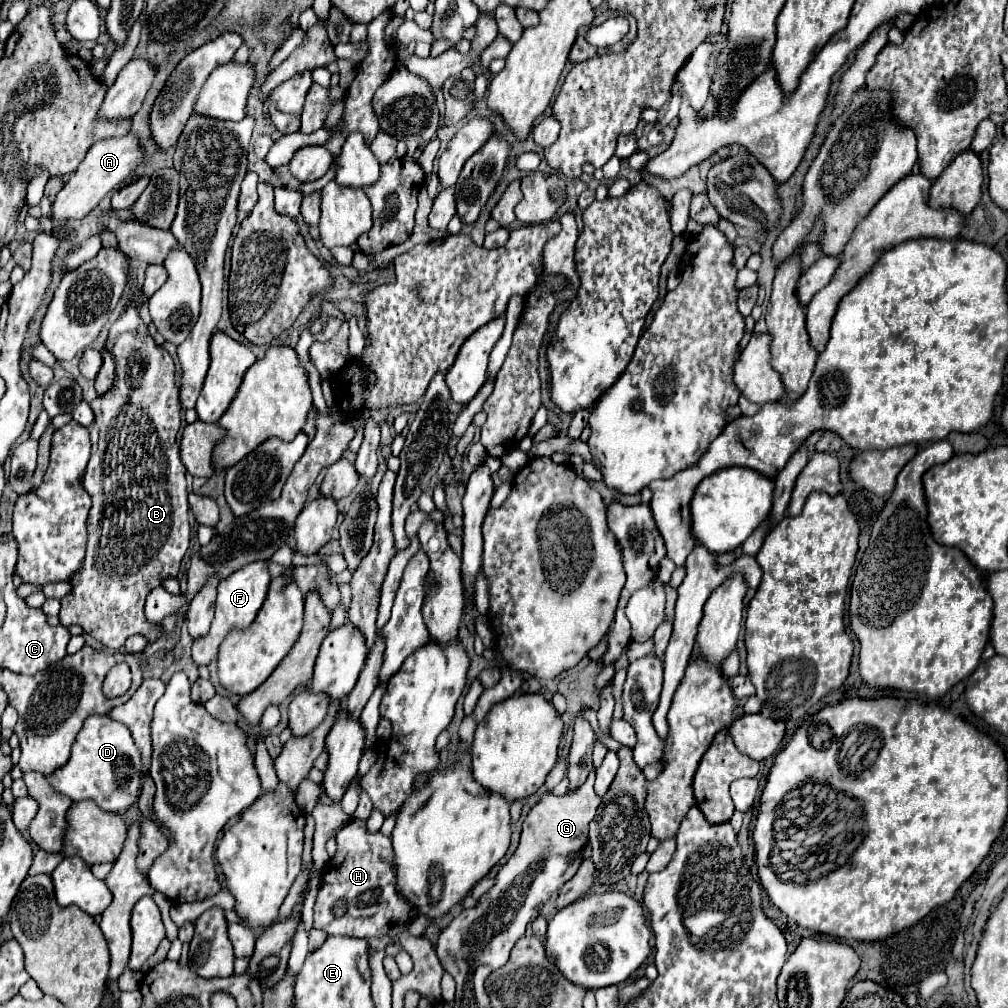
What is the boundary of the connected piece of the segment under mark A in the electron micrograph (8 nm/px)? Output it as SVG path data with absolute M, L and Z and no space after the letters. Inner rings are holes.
M127 133L123 137L109 137L103 141L97 141L87 151L85 159L77 167L77 171L71 175L71 179L65 183L65 187L57 193L53 203L53 217L59 221L65 219L81 219L91 209L99 205L99 201L113 191L117 185L121 185L139 165L147 161L143 147L139 145L139 139L135 133Z

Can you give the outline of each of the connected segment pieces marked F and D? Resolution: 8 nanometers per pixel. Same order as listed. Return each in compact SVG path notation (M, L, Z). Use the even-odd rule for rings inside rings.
M253 561L219 583L219 593L215 601L215 619L211 623L211 629L207 635L193 641L193 661L197 667L207 667L217 657L217 649L227 637L227 633L231 633L233 629L243 631L243 627L249 627L253 623L257 611L261 609L265 601L269 581L271 577L269 577L265 561Z
M91 715L85 727L79 731L69 761L47 775L47 783L53 791L79 803L83 799L93 799L103 811L121 813L131 809L141 793L141 751L135 745L129 727L113 721L107 715Z

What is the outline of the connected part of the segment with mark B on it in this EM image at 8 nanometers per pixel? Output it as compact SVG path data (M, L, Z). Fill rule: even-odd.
M129 303L111 325L105 349L115 363L115 383L111 391L91 403L95 419L87 427L93 443L91 461L83 473L83 487L93 499L87 519L89 547L83 567L75 573L75 579L69 581L73 591L61 599L59 619L63 627L81 625L85 633L111 649L123 647L125 639L131 635L143 635L149 643L165 635L161 623L149 623L143 607L155 587L161 587L165 579L177 577L181 559L189 549L191 527L185 483L187 471L181 463L177 443L181 403L179 387L175 385L175 363L171 355L153 341L147 325L139 317L139 307L133 303Z

